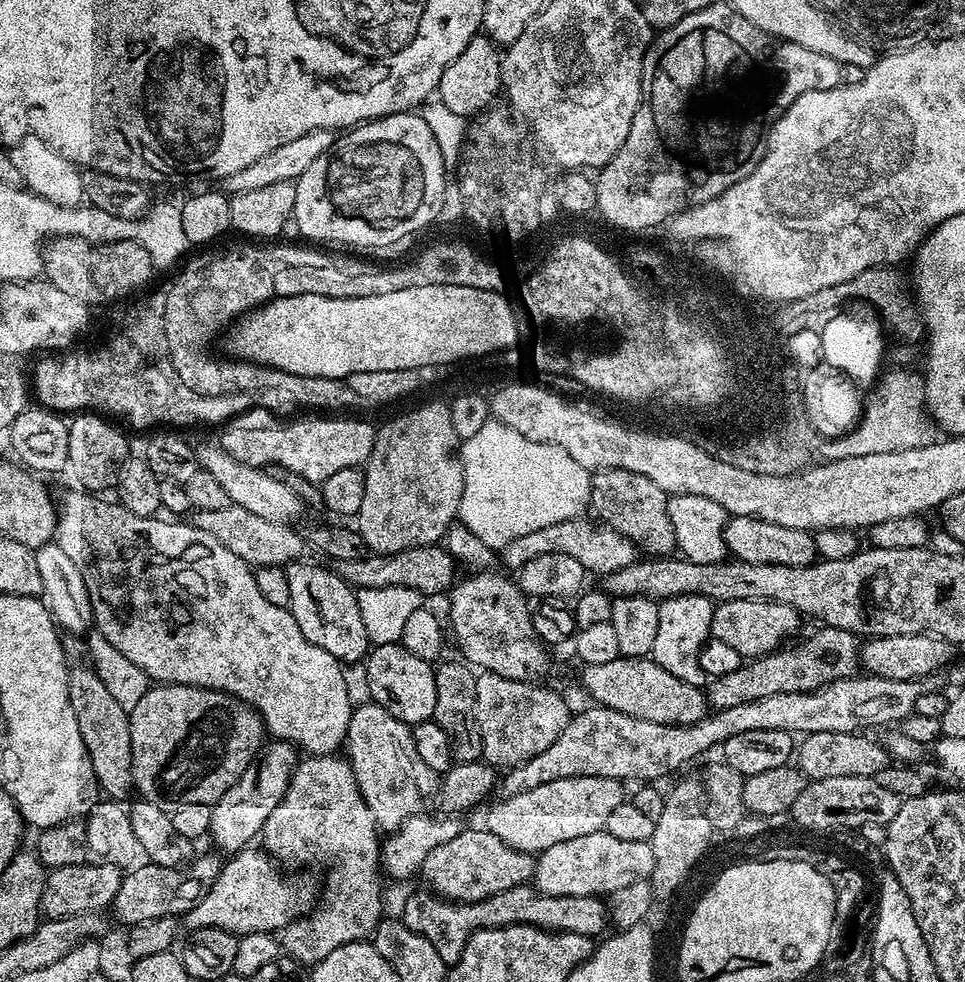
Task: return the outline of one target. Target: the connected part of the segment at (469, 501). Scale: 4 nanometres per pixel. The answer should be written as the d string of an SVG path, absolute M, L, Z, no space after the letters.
M489 418L486 426L474 434L474 438L463 441L460 458L464 463L464 493L459 508L459 523L465 524L487 548L502 550L524 534L534 534L542 526L554 526L554 522L574 520L592 502L592 476L589 469L578 466L559 444L530 442L522 434L508 428L495 418Z

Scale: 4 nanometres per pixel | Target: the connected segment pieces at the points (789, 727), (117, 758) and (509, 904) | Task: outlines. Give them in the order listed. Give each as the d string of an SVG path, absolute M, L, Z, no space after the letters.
M857 674L845 680L827 684L818 692L795 692L794 694L770 694L770 698L758 698L750 702L742 702L742 706L730 706L713 711L703 720L694 724L659 724L646 722L642 718L634 718L630 714L622 714L618 710L610 710L599 706L591 706L569 719L566 730L542 754L534 754L525 764L515 765L503 773L498 788L504 796L526 794L526 790L534 790L534 786L546 786L546 782L558 782L558 778L578 778L579 776L601 776L614 778L621 782L628 780L660 780L671 772L679 770L683 764L699 758L703 752L711 748L719 749L734 734L746 734L746 730L786 730L793 734L809 732L860 732L880 728L883 724L899 725L907 716L916 710L916 703L922 694L935 692L941 687L941 677L921 676L919 680L891 680L881 676Z
M91 666L73 667L68 674L68 689L70 706L74 706L74 718L78 718L78 730L90 754L90 762L94 766L96 782L100 785L101 793L109 800L127 801L128 791L131 793L134 788L128 713L122 710L122 706L118 706L110 690L106 690L106 682L98 678L96 669Z
M531 883L519 884L502 894L482 898L478 902L458 904L437 896L431 890L412 892L404 900L402 919L414 934L422 934L442 958L446 966L454 965L462 958L466 942L480 930L505 928L507 924L529 924L535 928L545 928L547 932L569 932L586 934L593 938L605 935L604 927L610 924L610 908L598 896L551 896L542 894Z

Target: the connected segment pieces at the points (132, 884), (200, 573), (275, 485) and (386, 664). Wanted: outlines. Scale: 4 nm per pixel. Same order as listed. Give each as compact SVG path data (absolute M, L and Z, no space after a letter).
M197 855L191 863L181 868L158 866L151 862L137 863L131 869L133 872L129 876L127 873L121 879L118 894L110 905L110 912L113 912L124 923L124 926L150 922L151 919L166 918L167 916L183 917L185 912L191 910L208 893L222 867L219 855L216 855L217 857L199 856Z
M87 490L75 491L66 493L64 501L62 499L59 501L54 543L62 546L63 552L73 560L74 566L82 570L82 582L86 582L86 590L90 594L92 603L95 631L101 632L106 642L114 646L114 650L126 654L126 658L130 658L134 666L138 666L148 675L149 681L198 686L238 697L260 715L264 731L272 740L287 740L288 743L295 744L297 749L304 751L305 748L305 753L314 756L331 756L341 751L342 745L348 738L348 727L354 707L352 696L348 693L348 680L344 677L345 665L336 660L334 654L326 654L322 646L314 646L314 642L310 642L310 638L306 638L306 634L298 630L298 622L294 622L287 608L274 606L274 602L269 602L263 597L262 590L258 590L255 571L250 565L242 558L238 558L238 554L230 554L230 550L226 550L226 546L222 546L218 538L206 534L206 530L198 530L190 522L173 522L171 519L168 521L130 514L130 510L126 510L118 502L112 501L111 504L108 500L100 500L104 498Z
M219 446L204 449L201 447L198 464L203 471L214 476L222 490L226 490L231 503L242 506L242 510L250 510L250 514L258 514L258 518L266 518L266 522L292 526L297 523L295 520L306 512L306 505L300 501L298 494L294 494L294 490L290 490L290 486L286 486L286 482L282 482L279 475L271 476L271 471L246 466L230 458L230 454L226 454Z
M399 642L378 644L366 657L368 692L373 701L381 704L394 718L409 726L432 719L436 705L436 670L429 661L410 654Z

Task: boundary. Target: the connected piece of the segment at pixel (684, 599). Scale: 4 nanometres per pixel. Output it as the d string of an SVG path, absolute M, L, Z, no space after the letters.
M686 594L670 600L661 600L659 606L658 635L654 637L650 659L662 666L662 670L670 670L674 678L682 678L682 682L703 685L706 677L702 670L700 652L712 635L712 619L716 604L705 596Z

